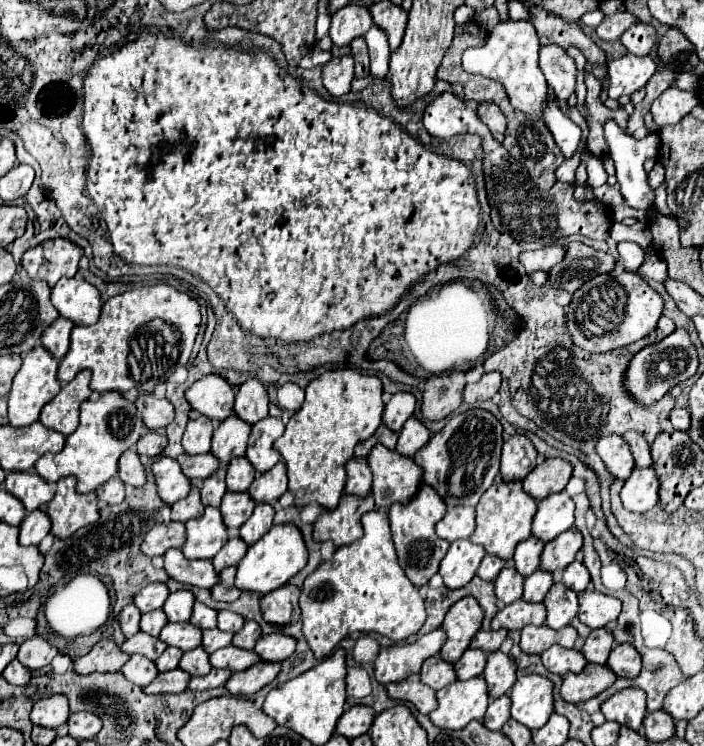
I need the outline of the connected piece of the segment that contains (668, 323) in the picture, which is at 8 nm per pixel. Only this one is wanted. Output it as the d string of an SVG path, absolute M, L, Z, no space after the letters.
M662 315L660 321L658 321L658 327L656 327L656 337L658 337L658 339L664 339L664 337L670 335L674 329L676 329L676 327L674 327L674 321Z

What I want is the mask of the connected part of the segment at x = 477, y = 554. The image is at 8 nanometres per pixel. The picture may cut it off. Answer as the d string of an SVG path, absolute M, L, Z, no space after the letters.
M468 539L454 541L440 563L440 575L444 579L444 585L448 589L464 587L476 575L476 569L484 555L486 551Z

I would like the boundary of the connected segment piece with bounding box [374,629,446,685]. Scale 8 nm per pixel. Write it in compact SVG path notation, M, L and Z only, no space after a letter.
M436 629L432 633L422 635L418 641L410 645L394 645L386 647L378 653L374 661L374 677L378 683L398 683L406 677L420 673L424 659L434 657L446 641L446 633Z

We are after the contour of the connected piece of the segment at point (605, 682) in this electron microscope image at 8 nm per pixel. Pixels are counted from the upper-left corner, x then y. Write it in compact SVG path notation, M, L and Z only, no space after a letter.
M588 663L582 673L564 675L560 695L562 695L564 701L578 705L578 703L584 703L584 701L600 695L614 681L616 681L616 675L610 673L610 669L606 665Z

